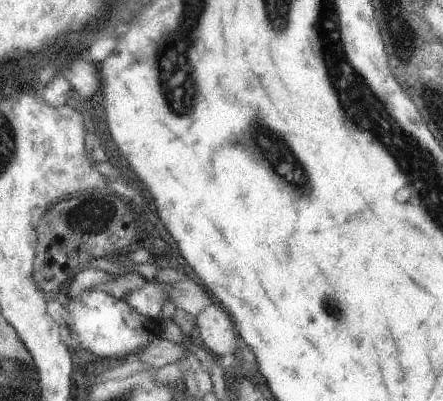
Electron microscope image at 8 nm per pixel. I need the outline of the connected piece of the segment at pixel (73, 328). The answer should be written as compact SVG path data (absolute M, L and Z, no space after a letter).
M88 288L73 299L60 297L60 304L67 311L67 329L77 337L79 347L98 358L121 359L150 343L154 336L149 332L149 318L138 315L123 299L104 293L101 289Z

